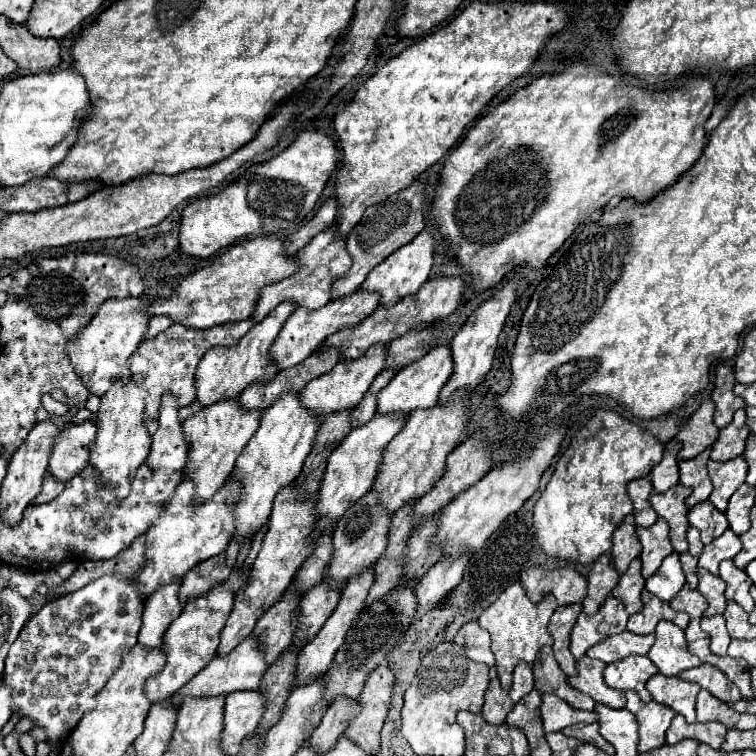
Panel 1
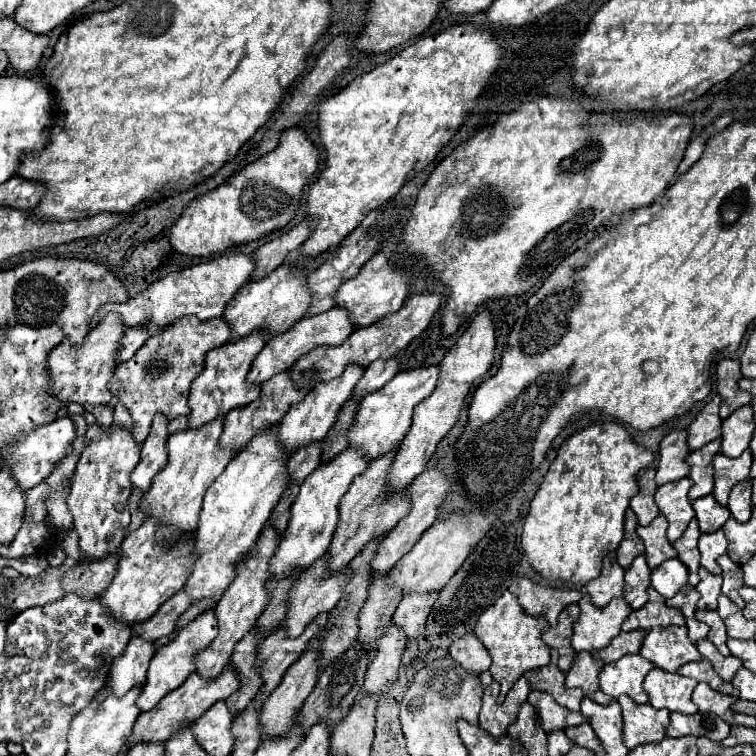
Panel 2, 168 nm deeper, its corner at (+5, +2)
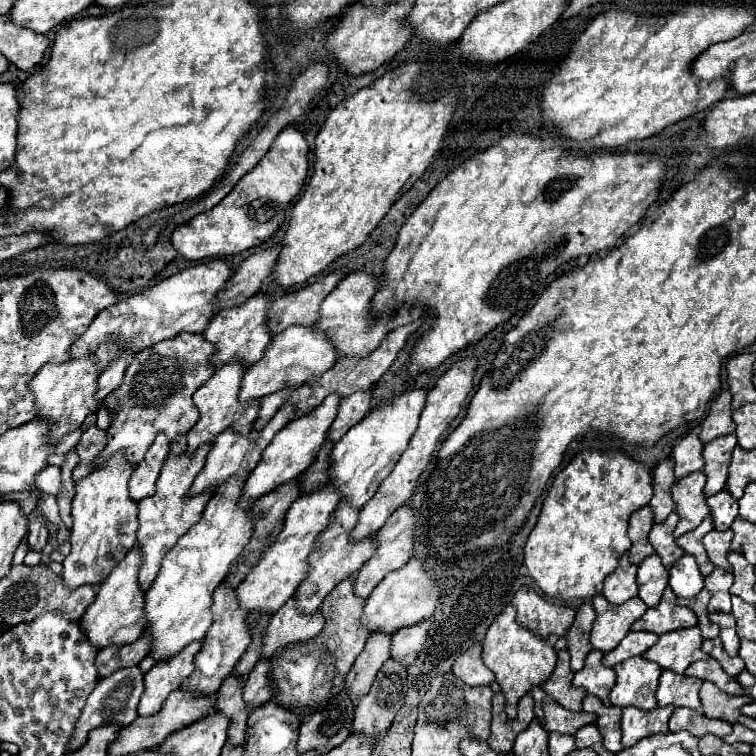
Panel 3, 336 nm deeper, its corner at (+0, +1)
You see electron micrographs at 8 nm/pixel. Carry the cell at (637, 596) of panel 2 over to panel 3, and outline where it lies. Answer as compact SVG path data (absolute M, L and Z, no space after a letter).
M650 555L638 565L638 597L646 605L658 605L668 585L668 569L662 565L658 555Z

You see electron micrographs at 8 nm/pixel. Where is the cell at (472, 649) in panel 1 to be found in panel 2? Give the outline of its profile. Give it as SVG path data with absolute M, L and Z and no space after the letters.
M473 632L455 640L449 646L449 654L455 662L459 662L471 674L481 674L491 666L491 656L487 648L481 644L481 640Z

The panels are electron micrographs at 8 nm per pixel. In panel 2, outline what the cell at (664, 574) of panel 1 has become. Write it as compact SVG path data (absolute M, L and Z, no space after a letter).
M679 558L665 560L665 564L661 564L657 570L651 572L651 586L663 598L673 598L685 584L687 584L687 568Z

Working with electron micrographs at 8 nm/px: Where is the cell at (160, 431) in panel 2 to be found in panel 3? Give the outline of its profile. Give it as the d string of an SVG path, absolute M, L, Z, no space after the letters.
M160 433L156 437L156 441L150 445L144 461L136 465L136 469L128 481L128 493L130 493L132 501L140 501L148 495L154 495L154 491L156 491L154 483L158 479L158 473L166 461L168 453L170 453L168 439Z

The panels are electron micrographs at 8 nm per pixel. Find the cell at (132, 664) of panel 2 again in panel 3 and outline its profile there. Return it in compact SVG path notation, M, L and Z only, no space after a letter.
M130 667L130 669L120 669L116 673L112 673L110 677L104 677L98 681L96 689L90 693L90 697L86 699L86 707L82 709L82 715L78 717L78 723L74 725L74 733L66 745L66 753L72 753L76 749L80 749L80 745L84 745L84 741L88 739L90 729L100 727L100 725L120 725L126 727L130 725L138 713L138 701L144 693L144 675L138 667Z

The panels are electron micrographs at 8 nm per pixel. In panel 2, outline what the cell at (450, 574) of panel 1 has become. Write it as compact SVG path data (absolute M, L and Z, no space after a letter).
M437 590L437 592L429 592L429 594L425 594L425 596L421 596L421 594L405 596L405 598L399 602L399 606L397 606L395 614L393 614L393 622L395 622L399 628L405 630L405 634L407 634L409 640L413 640L417 634L423 632L425 620L427 620L427 616L429 616L431 606L433 606L433 602L437 600L437 596L439 596L439 590Z

